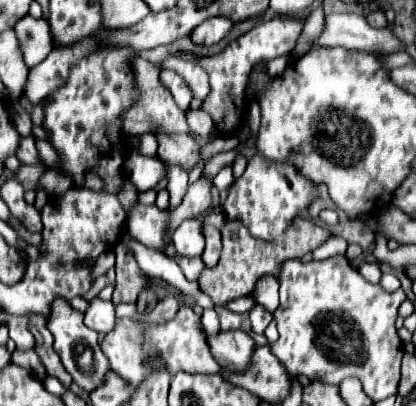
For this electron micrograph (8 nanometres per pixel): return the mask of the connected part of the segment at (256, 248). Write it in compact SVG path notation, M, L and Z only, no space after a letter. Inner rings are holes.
M297 217L295 223L291 223L291 227L273 241L255 239L239 221L227 221L227 225L221 229L221 233L223 233L221 261L215 269L205 269L199 277L201 289L217 305L225 305L233 299L251 295L255 289L255 283L261 275L277 275L279 265L283 261L299 259L299 257L311 253L321 243L325 243L329 237L333 237L333 233L329 229L323 229L317 223L313 223L311 219L301 219L301 217Z

